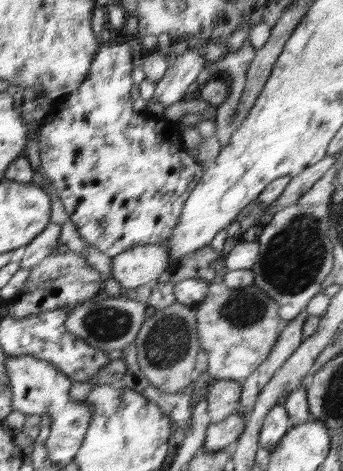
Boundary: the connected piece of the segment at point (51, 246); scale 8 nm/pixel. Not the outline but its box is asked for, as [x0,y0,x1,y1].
[20,222,62,269]

